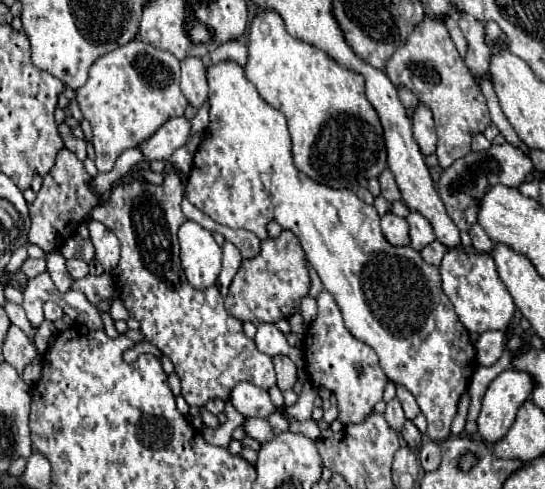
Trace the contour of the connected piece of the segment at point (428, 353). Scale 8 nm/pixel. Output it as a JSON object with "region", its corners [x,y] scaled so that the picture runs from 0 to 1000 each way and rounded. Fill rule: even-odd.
{"region":[[[409,125],[402,133],[383,133],[380,166],[387,252],[354,325],[354,346],[339,382],[343,407],[402,460],[453,468],[479,493],[490,489],[490,460],[497,452],[512,456],[523,472],[538,472],[593,587],[615,607],[640,681],[692,722],[714,779],[754,800],[772,845],[783,853],[783,890],[794,902],[820,898],[839,845],[839,820],[857,800],[864,767],[875,755],[875,726],[861,677],[839,652],[824,607],[809,595],[806,550],[783,542],[750,501],[717,505],[699,476],[695,440],[684,419],[666,415],[640,387],[596,382],[541,342],[523,235],[475,198],[435,129]]]}

